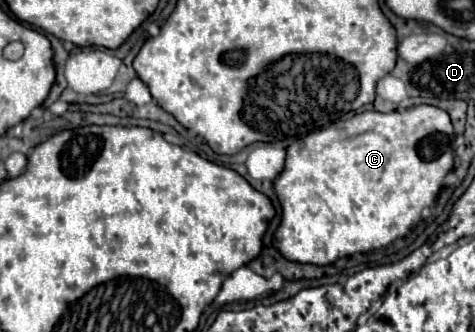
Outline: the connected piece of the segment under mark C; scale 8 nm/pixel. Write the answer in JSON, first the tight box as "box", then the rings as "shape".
{"box":[274,105,454,265],"shape":[[[418,105],[418,107],[410,107],[406,111],[392,111],[392,113],[378,113],[378,111],[364,111],[354,115],[348,121],[340,121],[338,127],[330,125],[322,131],[314,131],[298,141],[294,141],[288,149],[286,149],[286,165],[284,171],[280,173],[280,177],[274,181],[274,189],[276,195],[282,203],[282,225],[276,231],[276,247],[280,249],[280,253],[288,259],[288,261],[298,261],[298,263],[312,263],[312,265],[332,265],[342,257],[350,257],[354,253],[368,253],[386,245],[392,245],[394,241],[402,239],[412,227],[416,227],[422,219],[422,209],[430,207],[438,193],[442,191],[442,183],[444,177],[454,169],[454,129],[450,123],[450,115],[440,109],[440,107],[432,107],[432,105]]]}

